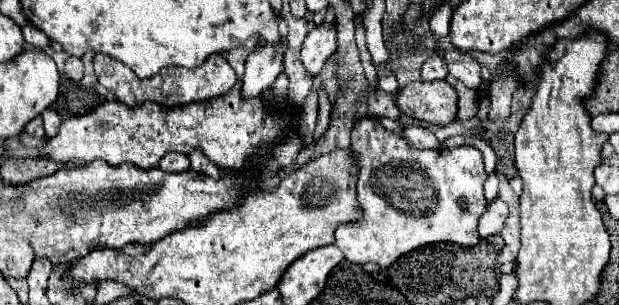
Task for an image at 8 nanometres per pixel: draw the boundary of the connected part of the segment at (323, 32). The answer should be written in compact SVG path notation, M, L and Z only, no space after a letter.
M322 24L316 26L304 40L300 60L306 66L308 72L318 74L326 60L336 52L336 26L334 24Z

